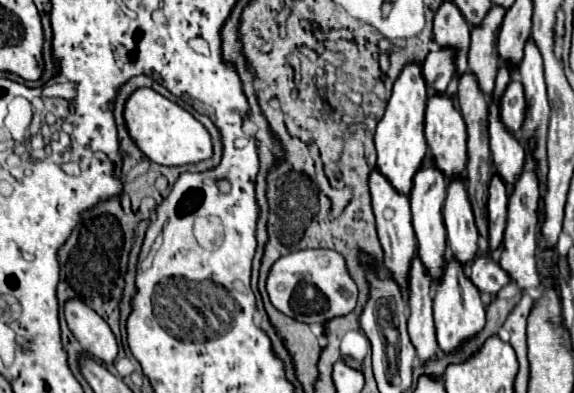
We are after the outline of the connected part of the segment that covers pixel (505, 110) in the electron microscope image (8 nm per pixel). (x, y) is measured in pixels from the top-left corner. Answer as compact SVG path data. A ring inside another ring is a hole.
M512 80L504 94L500 96L498 102L498 110L500 110L500 120L506 126L506 130L510 134L516 134L522 128L524 122L524 110L526 110L526 98L524 98L524 88L518 80Z

